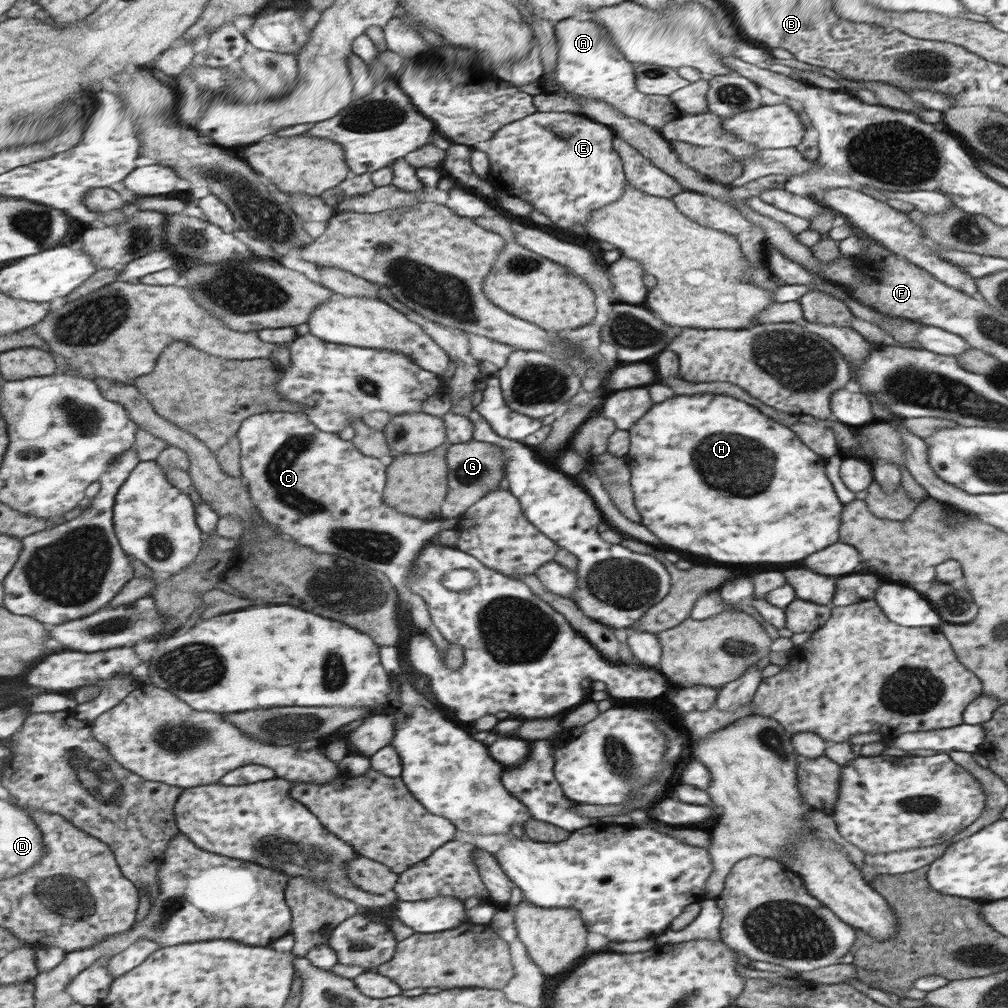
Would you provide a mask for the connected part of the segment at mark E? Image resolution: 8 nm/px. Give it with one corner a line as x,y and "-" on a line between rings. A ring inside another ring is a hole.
535,112
502,126
489,141
479,142
473,148
487,154
489,176
491,180
495,180
490,184
493,190
499,188
507,190
505,193
508,195
515,194
515,197
529,202
531,207
545,215
553,224
567,230
573,224
585,223
591,217
589,212
593,208
598,209
619,199
627,186
621,158
613,146
614,131
603,126
603,123
597,124
591,120
581,114
568,112

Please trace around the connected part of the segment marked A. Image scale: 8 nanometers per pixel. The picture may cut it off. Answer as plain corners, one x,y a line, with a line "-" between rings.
569,17
554,23
553,30
557,61
550,78
557,88
571,95
579,95
579,98
605,102
620,114
639,120
654,130
659,130
667,121
681,116
668,97
641,94
642,91
635,90
637,82
633,80
633,66
618,47
611,43
605,28
601,28
597,22
583,17

